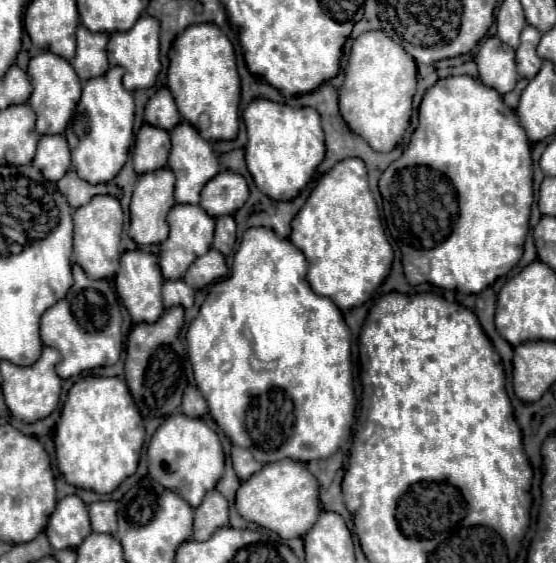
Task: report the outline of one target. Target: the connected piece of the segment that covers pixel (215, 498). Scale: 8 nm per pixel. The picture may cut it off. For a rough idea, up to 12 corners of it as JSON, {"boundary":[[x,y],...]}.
{"boundary":[[212,489],[196,507],[192,539],[228,525],[228,501]]}

